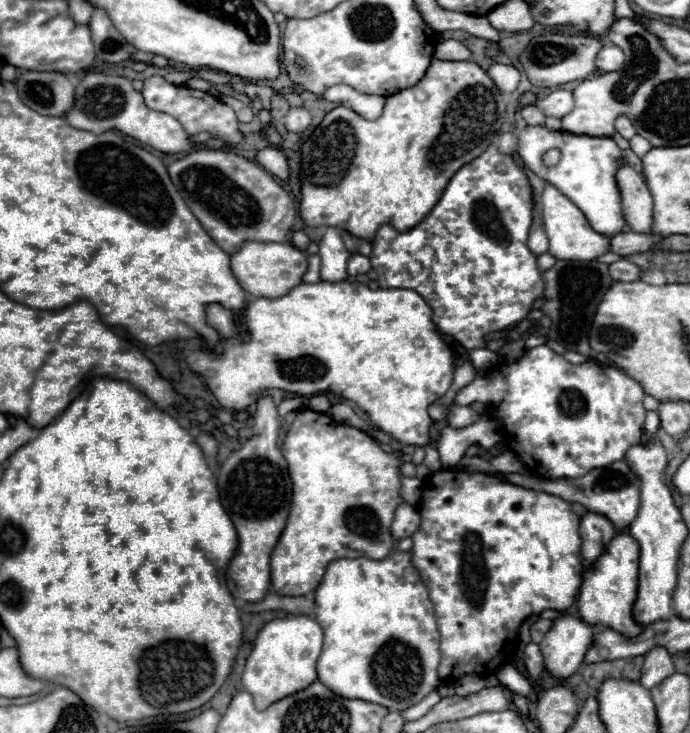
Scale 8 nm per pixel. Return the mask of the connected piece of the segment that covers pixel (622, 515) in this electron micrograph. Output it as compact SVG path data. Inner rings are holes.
M625 460L613 462L605 468L595 468L593 472L587 472L585 476L573 478L573 480L545 480L545 478L537 478L535 474L509 474L505 478L511 484L555 494L567 502L579 502L583 508L589 508L591 512L601 512L613 522L617 530L625 530L635 520L637 510L639 510L639 484L641 482L639 482L639 476L629 468Z

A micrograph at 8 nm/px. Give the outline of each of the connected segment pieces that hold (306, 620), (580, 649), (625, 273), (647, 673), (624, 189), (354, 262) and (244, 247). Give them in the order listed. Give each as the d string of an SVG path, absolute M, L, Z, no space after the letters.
M305 614L285 616L267 622L253 644L253 650L247 658L241 684L247 692L253 694L257 708L267 708L269 704L307 688L317 680L315 662L321 654L321 626Z
M571 614L557 616L539 644L545 658L545 670L549 670L557 680L565 680L577 672L595 630L595 626Z
M617 260L613 264L609 264L609 274L613 280L621 280L621 282L633 282L633 280L639 280L639 274L641 270L627 262L627 260Z
M653 648L653 652L645 654L645 662L641 668L641 684L645 688L651 690L671 674L673 674L673 662L669 652L665 652L665 648Z
M623 164L617 168L615 178L627 224L635 232L649 232L653 222L653 198L645 188L641 174L635 172L629 164Z
M351 254L351 258L349 258L349 276L367 274L369 270L371 270L369 258L365 258L365 256L361 256L361 254Z
M245 242L231 254L231 272L249 296L281 296L281 292L289 292L293 284L301 284L307 272L307 256L287 242Z

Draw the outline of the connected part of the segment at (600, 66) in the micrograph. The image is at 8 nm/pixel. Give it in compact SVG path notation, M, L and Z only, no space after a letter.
M603 46L595 58L595 66L601 72L615 72L625 62L625 54L619 46Z

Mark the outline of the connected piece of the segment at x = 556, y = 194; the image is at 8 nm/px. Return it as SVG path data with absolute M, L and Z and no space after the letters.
M547 184L541 196L541 210L543 210L543 222L545 232L549 238L549 254L557 260L595 260L597 256L609 252L609 238L603 234L597 234L585 214L567 198L563 196L553 184Z

